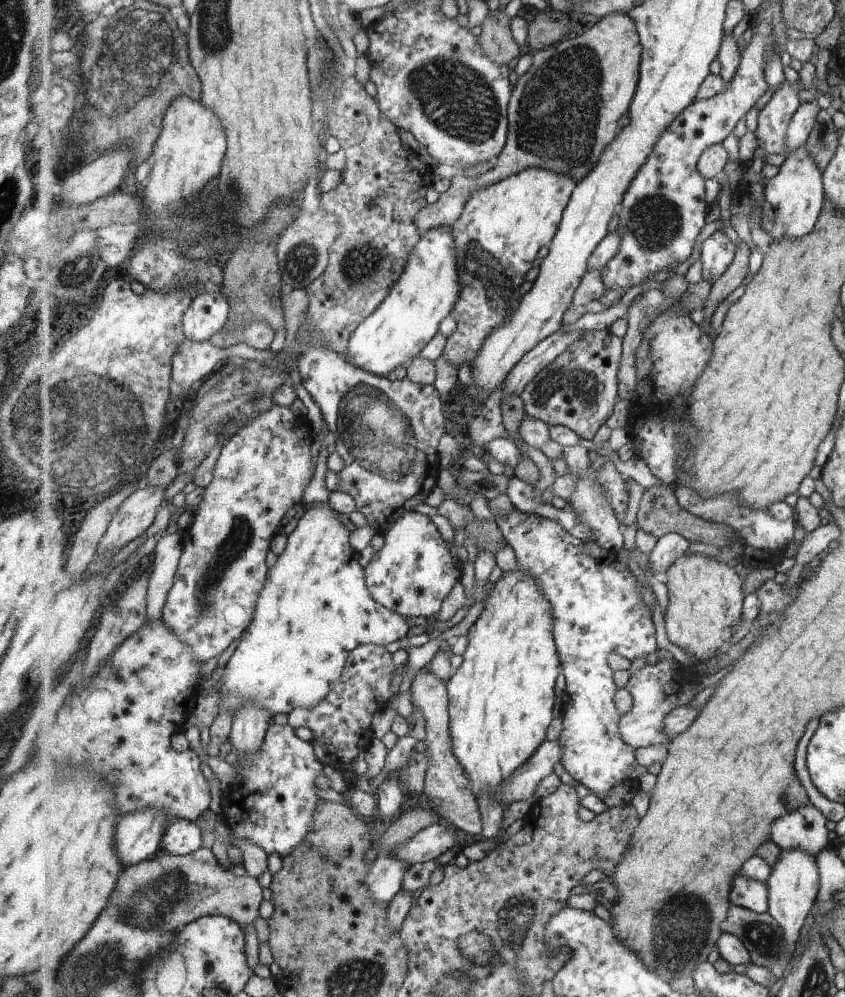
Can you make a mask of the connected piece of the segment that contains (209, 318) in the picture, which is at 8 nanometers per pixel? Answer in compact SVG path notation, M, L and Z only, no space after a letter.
M223 292L198 295L184 316L186 338L195 342L211 341L229 322L231 304Z

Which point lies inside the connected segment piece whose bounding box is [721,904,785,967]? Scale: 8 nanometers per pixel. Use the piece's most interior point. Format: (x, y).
(761, 933)

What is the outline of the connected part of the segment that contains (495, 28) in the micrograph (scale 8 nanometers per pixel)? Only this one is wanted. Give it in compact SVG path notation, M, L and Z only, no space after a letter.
M489 11L479 29L483 52L491 61L501 64L512 64L523 54L525 49L519 46L511 32L511 18L503 11Z

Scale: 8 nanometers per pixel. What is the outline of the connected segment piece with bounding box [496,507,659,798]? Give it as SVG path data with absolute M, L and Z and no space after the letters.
M516 507L496 520L506 542L511 544L511 552L519 562L523 572L535 576L537 586L545 592L545 598L553 604L555 614L555 637L562 660L562 672L566 680L568 706L563 716L563 729L558 741L563 750L562 764L569 775L587 787L593 795L605 798L609 790L621 782L631 780L633 768L637 764L635 748L629 746L620 734L621 716L615 708L615 692L618 686L607 658L609 654L619 654L628 660L649 656L657 652L657 628L653 622L653 611L641 598L637 588L637 578L629 571L615 570L613 563L616 552L599 545L594 539L579 539L565 530L563 524L535 513L525 513Z

